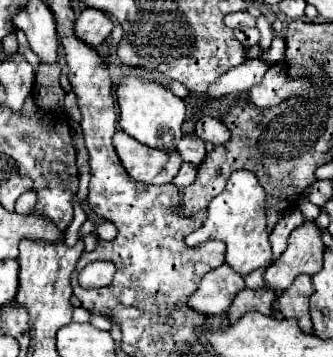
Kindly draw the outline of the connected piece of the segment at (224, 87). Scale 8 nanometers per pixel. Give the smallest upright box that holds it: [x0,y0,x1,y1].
[206,58,270,100]

